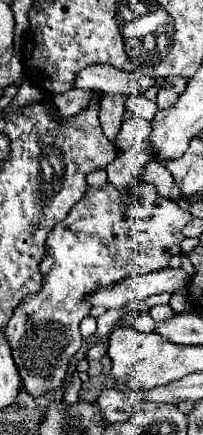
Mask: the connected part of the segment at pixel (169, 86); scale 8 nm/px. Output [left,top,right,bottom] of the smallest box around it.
[155,77,187,111]

